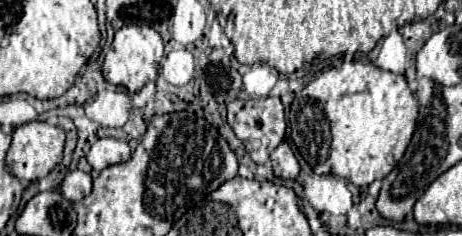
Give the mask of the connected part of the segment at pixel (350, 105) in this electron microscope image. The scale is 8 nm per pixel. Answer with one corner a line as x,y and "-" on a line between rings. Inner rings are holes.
345,62
341,68
331,68
317,78
313,78
293,100
289,112
291,138
305,158
305,162
313,168
315,174
335,174
351,180
359,188
367,188
373,180
385,178
395,164
401,160
417,124
417,100
407,86
403,74
393,74
377,68
371,62
-
325,116
331,128
331,146
325,156

